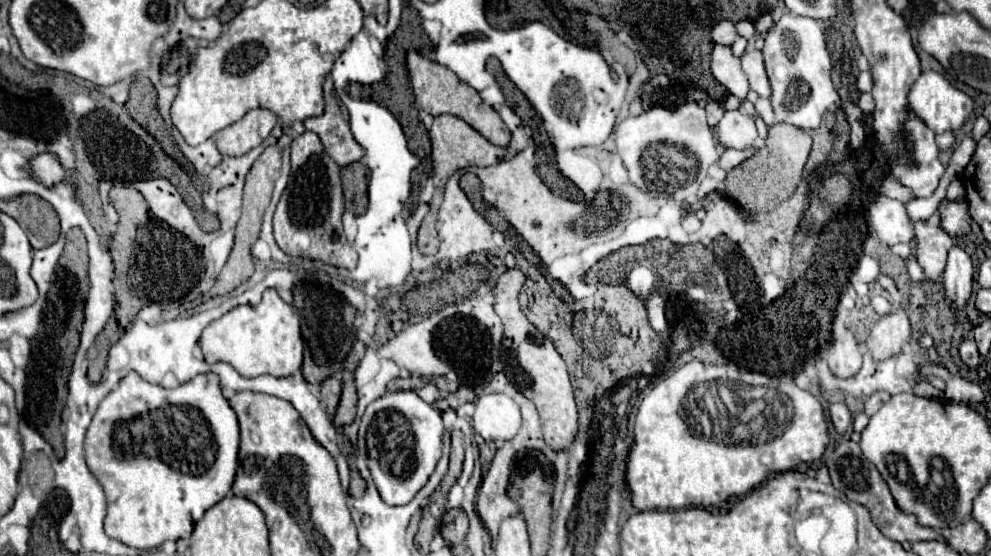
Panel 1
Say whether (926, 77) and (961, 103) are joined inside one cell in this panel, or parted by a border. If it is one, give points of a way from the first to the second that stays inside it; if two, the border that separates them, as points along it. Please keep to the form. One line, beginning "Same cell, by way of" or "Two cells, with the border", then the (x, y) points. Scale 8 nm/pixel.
Same cell, by way of (943, 93)

